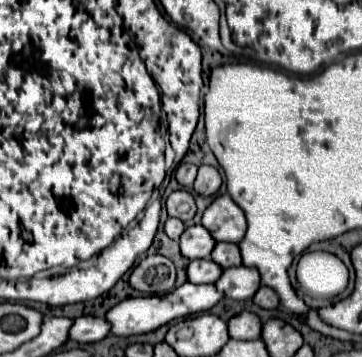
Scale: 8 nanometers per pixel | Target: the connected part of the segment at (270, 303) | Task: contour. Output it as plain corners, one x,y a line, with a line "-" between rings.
261,286
261,288
257,290
257,294
253,296
253,302
255,302
259,308
267,308
267,310
275,310
275,308
279,306
277,294
275,294
271,288
267,288
267,286

